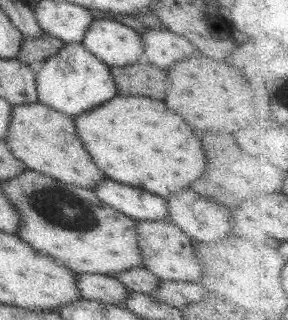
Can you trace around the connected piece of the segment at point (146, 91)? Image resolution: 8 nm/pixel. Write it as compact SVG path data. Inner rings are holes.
M141 58L138 62L123 65L123 66L112 66L109 68L110 75L116 85L117 92L122 95L150 95L154 99L164 99L164 91L166 91L166 83L164 83L164 89L160 91L160 77L164 79L164 70L158 66L152 65L150 62L145 61Z

